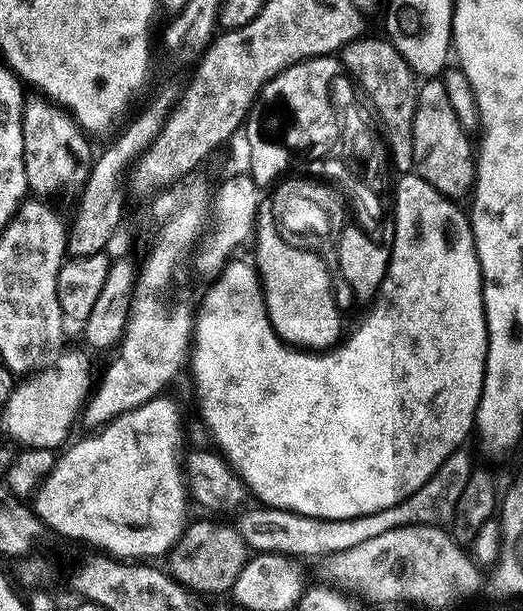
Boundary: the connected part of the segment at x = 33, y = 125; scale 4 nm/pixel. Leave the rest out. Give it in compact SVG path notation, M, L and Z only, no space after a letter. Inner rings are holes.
M35 93L31 99L28 98L23 104L23 156L25 157L25 177L28 188L32 192L37 191L38 196L51 194L67 187L70 183L82 184L86 180L87 172L93 162L93 150L87 144L88 136L82 127L76 123L70 111L52 102L51 99L42 94Z

